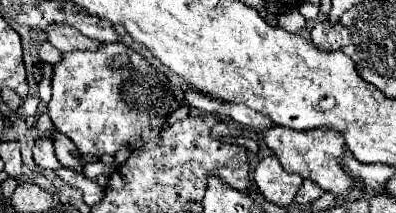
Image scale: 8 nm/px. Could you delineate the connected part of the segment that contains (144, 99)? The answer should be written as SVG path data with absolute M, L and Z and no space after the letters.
M101 43L97 51L71 51L63 53L61 61L53 65L51 77L53 99L49 103L49 117L55 129L67 135L79 153L85 155L115 155L123 143L141 147L147 141L157 141L161 133L161 123L167 119L179 101L171 91L171 83L165 73L157 71L141 53L125 43Z

